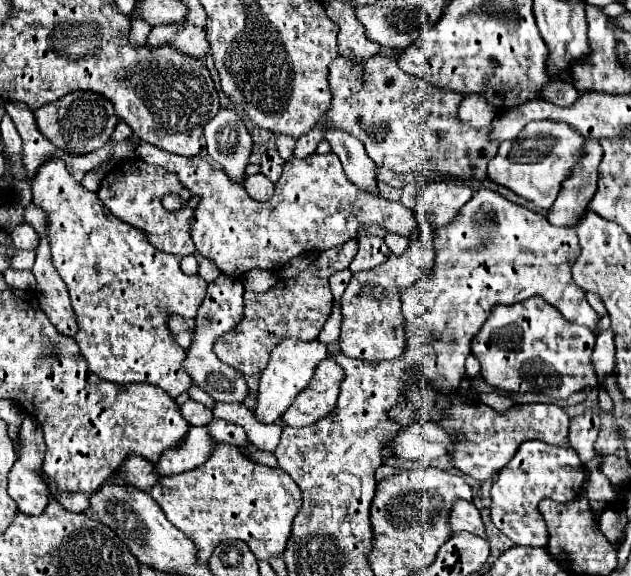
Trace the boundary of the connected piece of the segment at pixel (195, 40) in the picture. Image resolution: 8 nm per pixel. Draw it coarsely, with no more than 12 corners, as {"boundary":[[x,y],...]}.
{"boundary":[[188,23],[154,27],[148,47],[172,45],[188,57],[210,51],[204,29]]}

